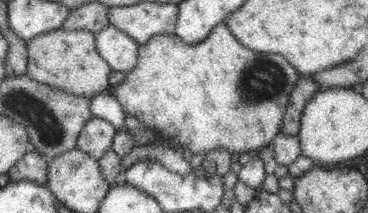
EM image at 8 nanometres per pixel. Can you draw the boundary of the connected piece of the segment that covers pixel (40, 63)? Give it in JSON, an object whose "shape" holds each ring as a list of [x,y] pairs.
{"shape":[[[64,28],[47,32],[27,42],[28,66],[26,75],[52,88],[60,88],[77,98],[88,96],[90,99],[108,88],[108,78],[113,70],[101,57],[96,45],[96,35],[89,30],[68,32]]]}

